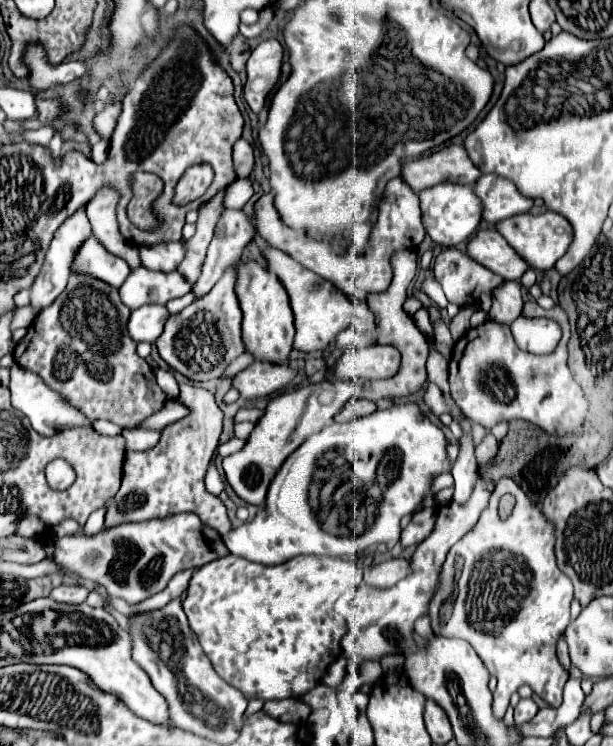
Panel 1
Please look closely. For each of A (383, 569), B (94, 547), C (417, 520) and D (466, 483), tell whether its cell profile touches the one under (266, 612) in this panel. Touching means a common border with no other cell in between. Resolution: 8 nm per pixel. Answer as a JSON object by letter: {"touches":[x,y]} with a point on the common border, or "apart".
{"A":{"touches":[396,583]},"B":{"touches":[208,563]},"C":{"touches":[431,530]},"D":{"touches":[470,494]}}

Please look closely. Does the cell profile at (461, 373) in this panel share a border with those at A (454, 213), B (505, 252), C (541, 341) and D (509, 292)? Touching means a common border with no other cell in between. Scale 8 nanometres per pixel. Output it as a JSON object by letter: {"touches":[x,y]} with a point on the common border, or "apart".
{"A":"apart","B":"apart","C":{"touches":[530,351]},"D":{"touches":[498,322]}}

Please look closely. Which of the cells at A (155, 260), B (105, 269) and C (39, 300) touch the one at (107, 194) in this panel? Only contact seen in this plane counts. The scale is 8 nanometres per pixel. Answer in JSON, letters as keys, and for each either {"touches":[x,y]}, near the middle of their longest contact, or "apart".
{"A":{"touches":[139,256]},"B":{"touches":[111,252]},"C":{"touches":[88,221]}}

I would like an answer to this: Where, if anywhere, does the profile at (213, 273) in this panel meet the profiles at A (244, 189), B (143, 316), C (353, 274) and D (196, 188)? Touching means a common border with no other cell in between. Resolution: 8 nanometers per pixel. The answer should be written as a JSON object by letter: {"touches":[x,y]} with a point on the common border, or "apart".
{"A":{"touches":[233,208]},"B":"apart","C":{"touches":[254,227]},"D":"apart"}

